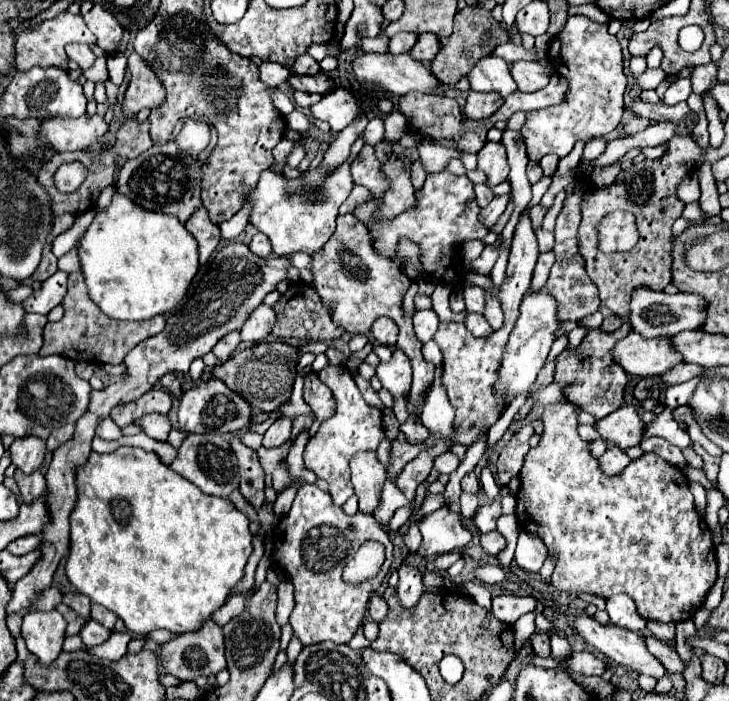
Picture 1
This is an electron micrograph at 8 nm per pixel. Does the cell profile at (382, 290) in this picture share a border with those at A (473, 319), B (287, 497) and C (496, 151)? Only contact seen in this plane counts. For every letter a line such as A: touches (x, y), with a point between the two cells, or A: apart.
A: apart
B: apart
C: apart

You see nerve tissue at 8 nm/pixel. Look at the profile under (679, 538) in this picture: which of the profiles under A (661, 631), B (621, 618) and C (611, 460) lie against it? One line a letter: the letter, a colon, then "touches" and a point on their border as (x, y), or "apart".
A: touches (661, 622)
B: touches (634, 602)
C: touches (612, 474)

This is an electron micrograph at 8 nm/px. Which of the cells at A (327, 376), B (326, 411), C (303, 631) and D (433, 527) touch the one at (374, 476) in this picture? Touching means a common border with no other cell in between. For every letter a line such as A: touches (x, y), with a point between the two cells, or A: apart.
A: touches (349, 467)
B: apart
C: touches (365, 512)
D: apart

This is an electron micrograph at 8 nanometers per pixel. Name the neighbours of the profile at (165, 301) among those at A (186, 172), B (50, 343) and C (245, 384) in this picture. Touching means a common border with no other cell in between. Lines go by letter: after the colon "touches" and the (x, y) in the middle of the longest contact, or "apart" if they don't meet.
A: touches (149, 210)
B: touches (107, 314)
C: apart

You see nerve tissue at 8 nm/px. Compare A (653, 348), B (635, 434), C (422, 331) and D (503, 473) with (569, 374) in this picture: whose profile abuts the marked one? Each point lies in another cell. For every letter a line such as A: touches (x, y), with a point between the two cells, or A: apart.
A: touches (613, 353)
B: touches (610, 413)
C: apart
D: apart

